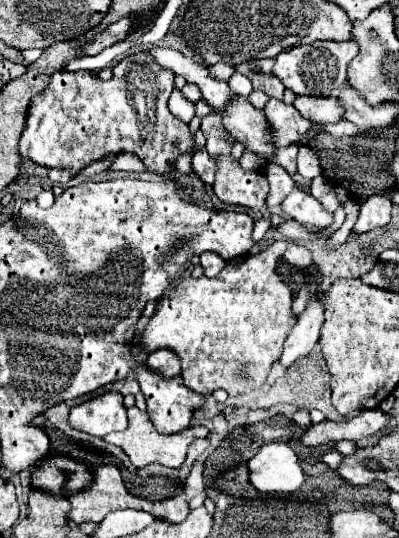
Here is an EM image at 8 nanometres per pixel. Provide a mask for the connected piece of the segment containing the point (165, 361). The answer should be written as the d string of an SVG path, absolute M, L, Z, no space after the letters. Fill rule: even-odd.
M159 348L159 350L151 352L145 362L147 362L147 366L149 366L151 370L157 370L157 372L161 372L161 374L167 376L167 378L181 374L181 360L179 360L179 356L177 356L173 350L169 350L169 348Z

